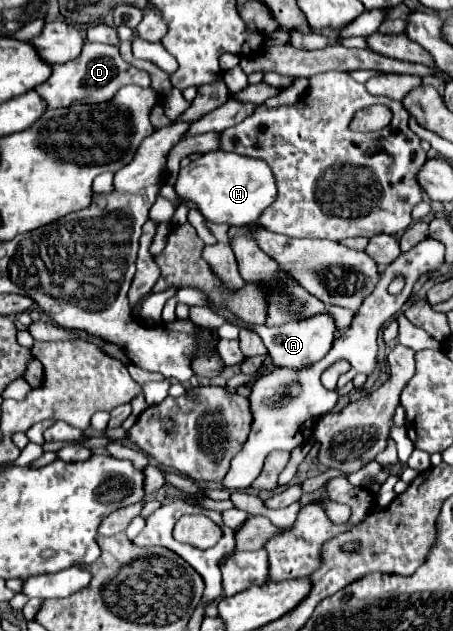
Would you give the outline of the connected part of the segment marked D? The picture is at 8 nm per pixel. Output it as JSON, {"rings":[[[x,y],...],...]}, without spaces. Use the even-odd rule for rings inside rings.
{"rings":[[[86,43],[78,59],[70,63],[54,65],[52,77],[46,83],[38,85],[36,91],[46,99],[48,109],[60,109],[60,107],[70,107],[72,103],[86,101],[86,99],[90,99],[92,103],[110,101],[122,85],[130,85],[130,83],[136,83],[140,87],[150,87],[150,75],[122,61],[118,47],[106,45],[106,43]]]}

